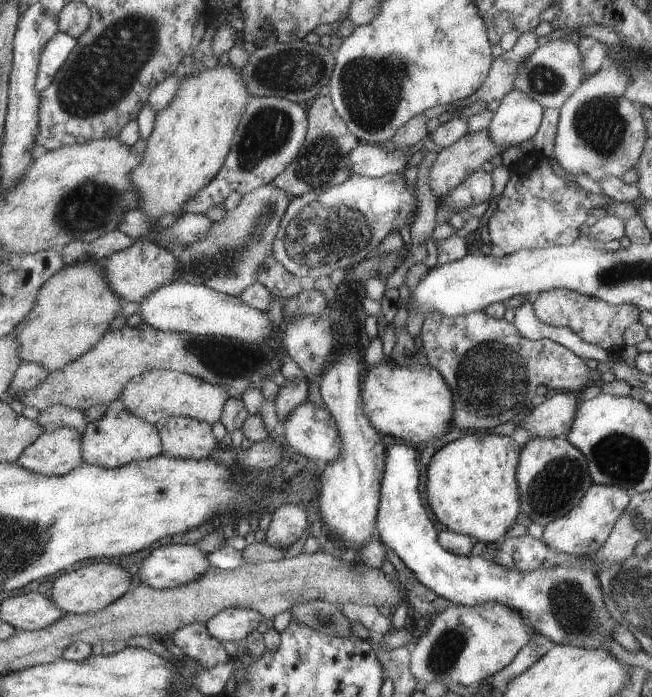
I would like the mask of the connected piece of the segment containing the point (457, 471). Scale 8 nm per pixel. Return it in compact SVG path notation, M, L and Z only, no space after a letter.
M475 434L463 436L459 440L449 442L439 448L427 468L423 482L427 485L427 503L431 511L437 517L439 523L449 531L466 536L485 544L498 544L505 537L509 527L517 520L517 512L520 512L520 490L516 480L516 468L522 447L513 442L510 436L498 434Z

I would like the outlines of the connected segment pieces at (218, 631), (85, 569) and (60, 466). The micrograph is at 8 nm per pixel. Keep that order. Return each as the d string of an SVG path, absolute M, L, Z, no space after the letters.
M229 608L217 612L217 615L205 622L205 628L208 636L214 640L237 643L254 628L261 629L264 619L261 614L248 609Z
M95 562L95 564L86 564L55 578L51 583L50 600L53 600L53 604L60 609L61 613L81 615L101 610L104 606L119 599L128 590L129 574L123 568Z
M62 427L52 432L43 432L35 442L24 449L16 463L32 474L59 477L67 475L82 464L81 434Z

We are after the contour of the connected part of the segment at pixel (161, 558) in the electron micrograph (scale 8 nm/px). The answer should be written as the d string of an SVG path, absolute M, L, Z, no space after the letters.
M169 544L155 548L143 558L135 576L140 584L153 589L173 589L197 579L208 567L207 554L201 553L194 545Z

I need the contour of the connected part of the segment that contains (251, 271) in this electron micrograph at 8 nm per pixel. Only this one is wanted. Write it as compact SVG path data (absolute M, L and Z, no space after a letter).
M272 182L241 195L239 203L234 206L235 208L225 210L225 214L219 222L212 222L205 236L175 252L176 264L179 266L175 281L190 283L191 285L202 285L217 293L239 296L246 287L256 282L258 269L271 256L273 240L280 230L280 221L283 219L290 200L288 194L277 189Z

